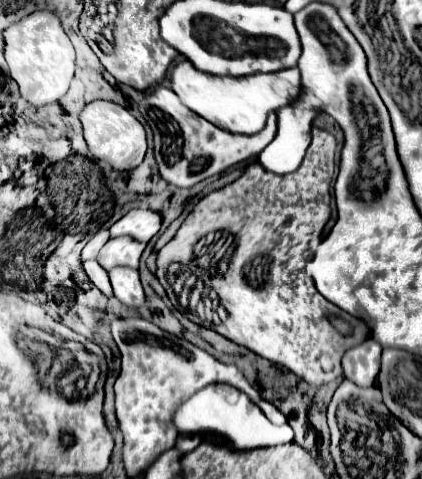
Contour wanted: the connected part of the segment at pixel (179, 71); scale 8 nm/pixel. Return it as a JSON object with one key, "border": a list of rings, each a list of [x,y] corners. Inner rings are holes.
{"border":[[[179,61],[171,75],[171,89],[179,95],[179,99],[197,115],[209,119],[215,127],[221,127],[229,133],[245,133],[253,135],[265,127],[265,119],[277,107],[291,103],[301,91],[301,74],[297,67],[289,67],[285,71],[273,73],[255,73],[245,77],[231,75],[213,75],[207,71],[199,71],[191,61]]]}

